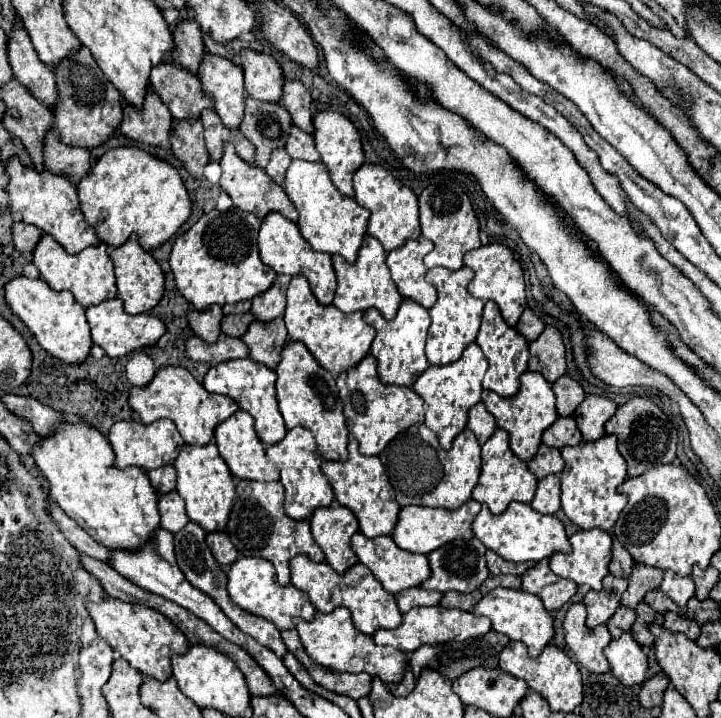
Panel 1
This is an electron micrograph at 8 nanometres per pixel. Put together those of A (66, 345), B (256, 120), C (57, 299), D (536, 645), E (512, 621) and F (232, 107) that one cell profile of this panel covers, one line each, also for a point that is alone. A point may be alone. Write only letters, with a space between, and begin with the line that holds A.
A C
B
D E
F

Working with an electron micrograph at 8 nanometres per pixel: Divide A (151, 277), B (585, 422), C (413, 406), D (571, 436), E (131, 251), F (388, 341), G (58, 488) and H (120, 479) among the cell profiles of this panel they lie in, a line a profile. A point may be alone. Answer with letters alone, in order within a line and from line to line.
A E
B
C
D
F
G H

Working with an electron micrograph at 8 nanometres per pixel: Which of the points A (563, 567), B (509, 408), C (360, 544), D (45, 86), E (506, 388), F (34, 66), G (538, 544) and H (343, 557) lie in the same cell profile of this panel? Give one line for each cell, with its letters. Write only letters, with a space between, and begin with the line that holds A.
A
B
C
D F
E
G
H

